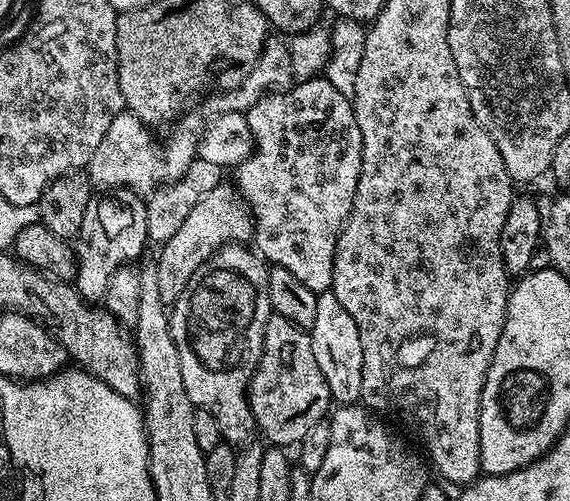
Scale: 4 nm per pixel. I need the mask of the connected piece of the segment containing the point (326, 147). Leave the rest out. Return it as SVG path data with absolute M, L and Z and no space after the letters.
M325 77L304 79L295 84L287 91L259 94L245 108L248 129L254 138L254 154L238 164L236 186L254 217L252 243L257 254L267 264L288 269L288 273L308 285L308 289L321 293L334 286L334 254L360 181L362 138L353 102L335 85Z

